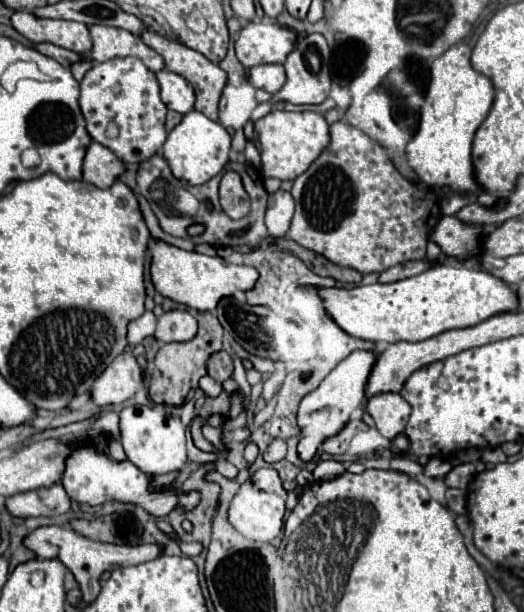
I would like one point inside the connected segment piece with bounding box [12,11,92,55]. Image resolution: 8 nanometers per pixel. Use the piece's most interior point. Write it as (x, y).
(72, 35)

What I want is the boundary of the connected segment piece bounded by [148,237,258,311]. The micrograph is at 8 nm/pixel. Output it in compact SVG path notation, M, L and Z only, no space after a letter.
M154 237L148 241L148 253L150 253L150 277L156 291L162 297L168 297L186 307L194 307L198 311L214 311L220 297L234 295L236 289L246 291L248 287L252 287L252 283L256 283L258 275L254 267L232 265L218 255L210 257L196 251L184 251Z

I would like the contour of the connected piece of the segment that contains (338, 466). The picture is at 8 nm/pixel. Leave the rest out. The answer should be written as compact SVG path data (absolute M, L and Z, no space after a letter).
M330 459L330 461L322 461L322 463L318 463L318 465L314 467L312 475L314 475L314 479L320 481L320 479L334 479L334 477L342 475L344 471L346 471L344 463Z

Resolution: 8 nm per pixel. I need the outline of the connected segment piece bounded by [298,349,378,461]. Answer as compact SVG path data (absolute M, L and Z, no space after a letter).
M352 351L346 359L342 359L332 373L318 385L316 391L308 393L298 409L298 423L302 429L302 439L298 445L298 453L302 461L312 461L312 457L316 455L320 443L324 443L324 439L336 435L336 431L340 431L344 427L344 423L350 419L350 413L366 401L366 383L370 377L370 371L374 367L378 359L376 351Z

